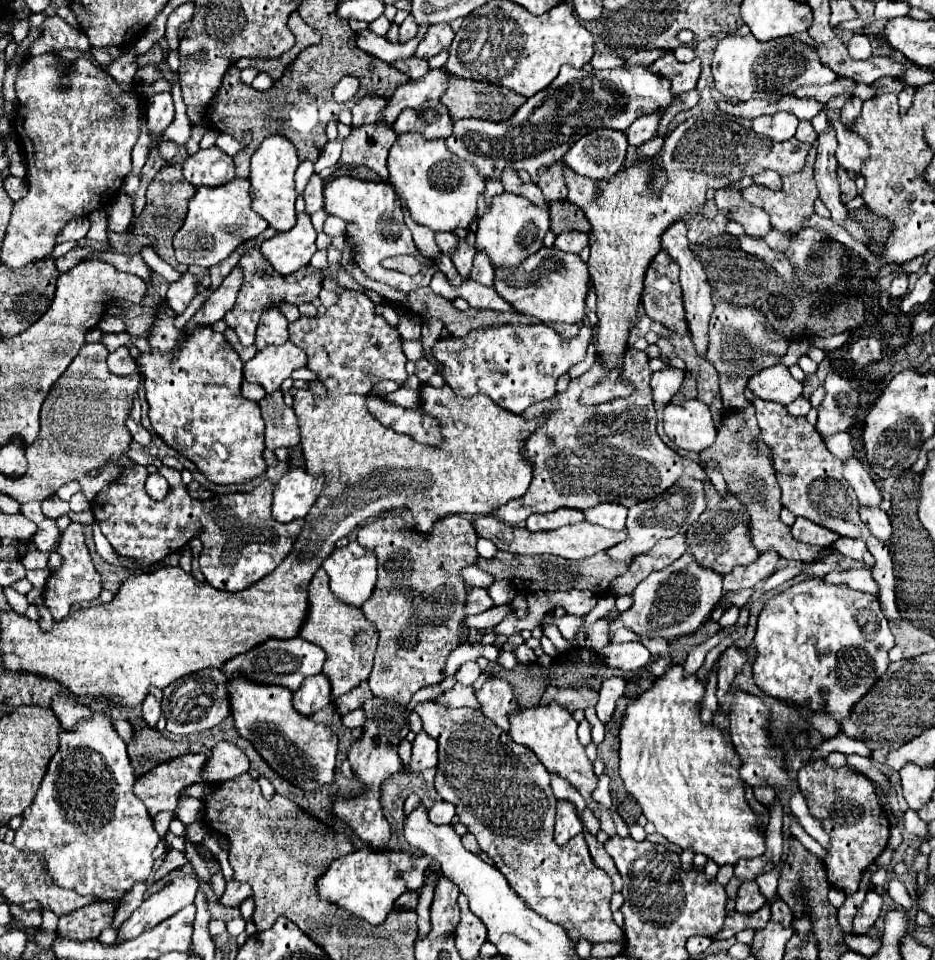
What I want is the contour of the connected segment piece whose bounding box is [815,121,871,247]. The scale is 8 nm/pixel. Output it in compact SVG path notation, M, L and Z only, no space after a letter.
M829 121L829 127L819 135L819 143L817 143L815 181L819 187L819 197L831 211L831 219L837 225L841 225L843 229L847 229L853 239L857 239L859 243L869 247L871 233L861 223L857 223L855 219L849 217L849 211L847 211L845 203L841 201L841 189L837 183L837 175L835 175L835 169L837 169L835 149L837 149L837 135L835 135L833 123Z

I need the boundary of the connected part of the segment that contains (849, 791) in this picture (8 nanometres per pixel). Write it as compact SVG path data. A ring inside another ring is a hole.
M819 759L813 765L801 767L799 789L807 801L811 817L823 825L831 839L823 859L827 881L845 895L853 895L853 891L859 889L863 869L883 853L889 839L889 817L883 811L873 781L849 767L831 769Z

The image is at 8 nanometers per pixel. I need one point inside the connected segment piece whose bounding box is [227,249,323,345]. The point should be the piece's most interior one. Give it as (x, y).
(262, 285)

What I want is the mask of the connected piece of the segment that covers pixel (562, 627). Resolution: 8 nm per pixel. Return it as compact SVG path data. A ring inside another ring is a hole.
M547 613L547 615L543 617L543 623L553 623L553 625L557 625L557 629L563 633L563 637L565 637L567 641L573 641L577 629L579 629L581 623L583 623L583 617L575 617L575 615L555 617L553 613Z

